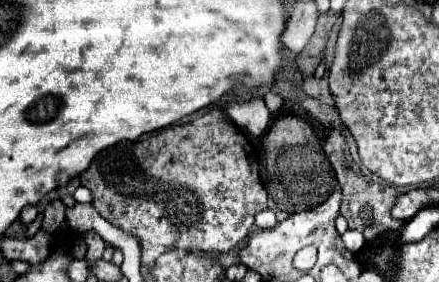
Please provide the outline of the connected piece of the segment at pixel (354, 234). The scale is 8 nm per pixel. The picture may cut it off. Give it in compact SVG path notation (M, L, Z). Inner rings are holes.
M346 231L342 235L342 241L344 241L344 247L350 251L350 253L358 253L362 247L364 247L364 237L360 235L360 231Z

